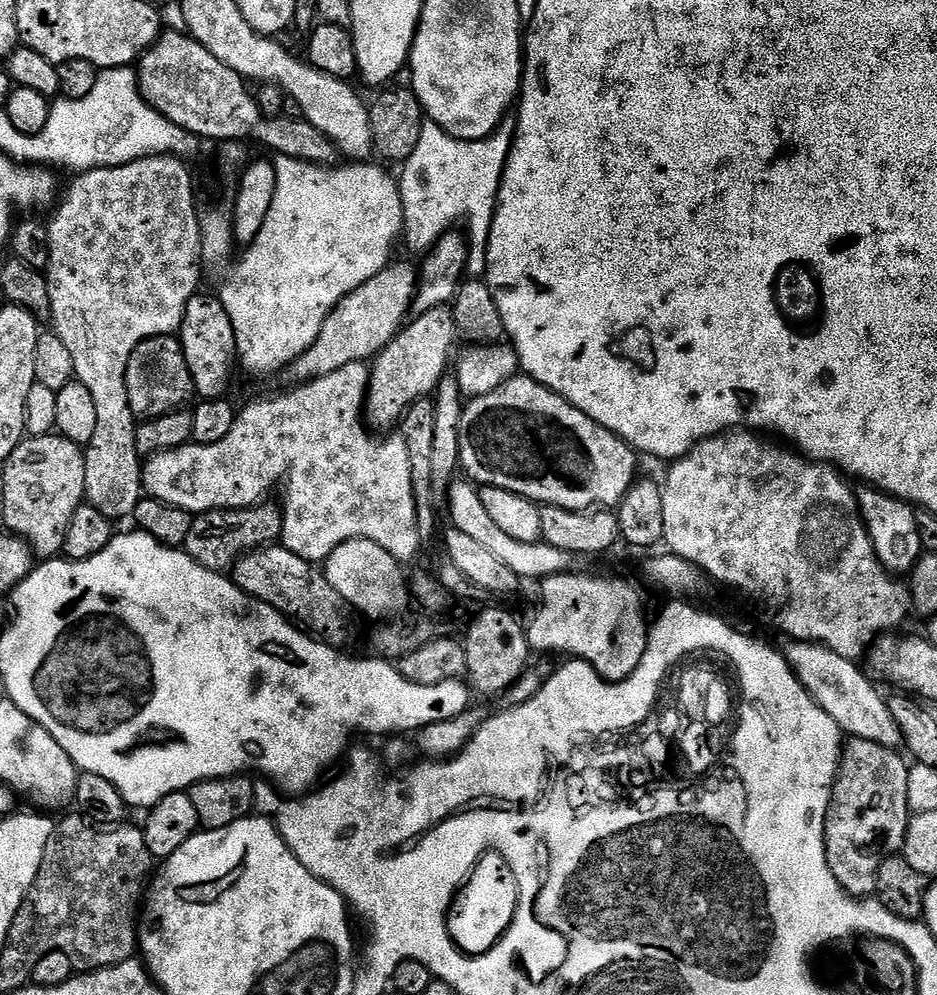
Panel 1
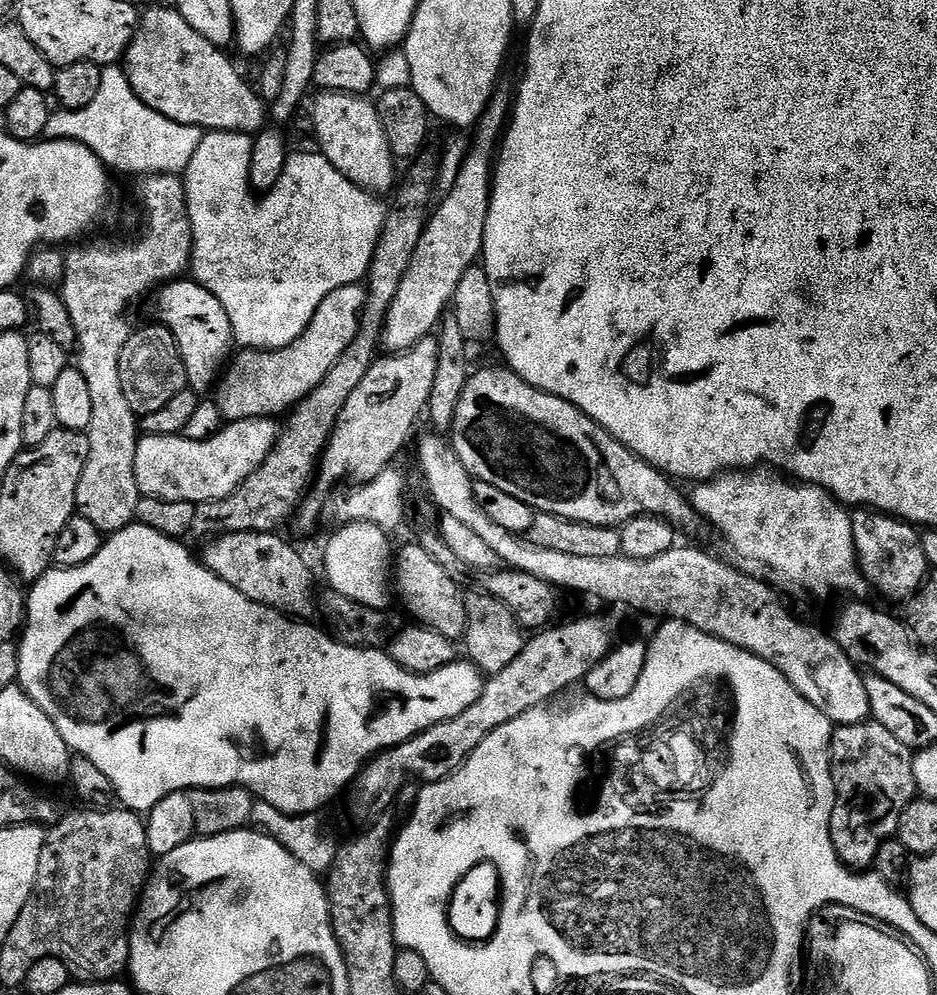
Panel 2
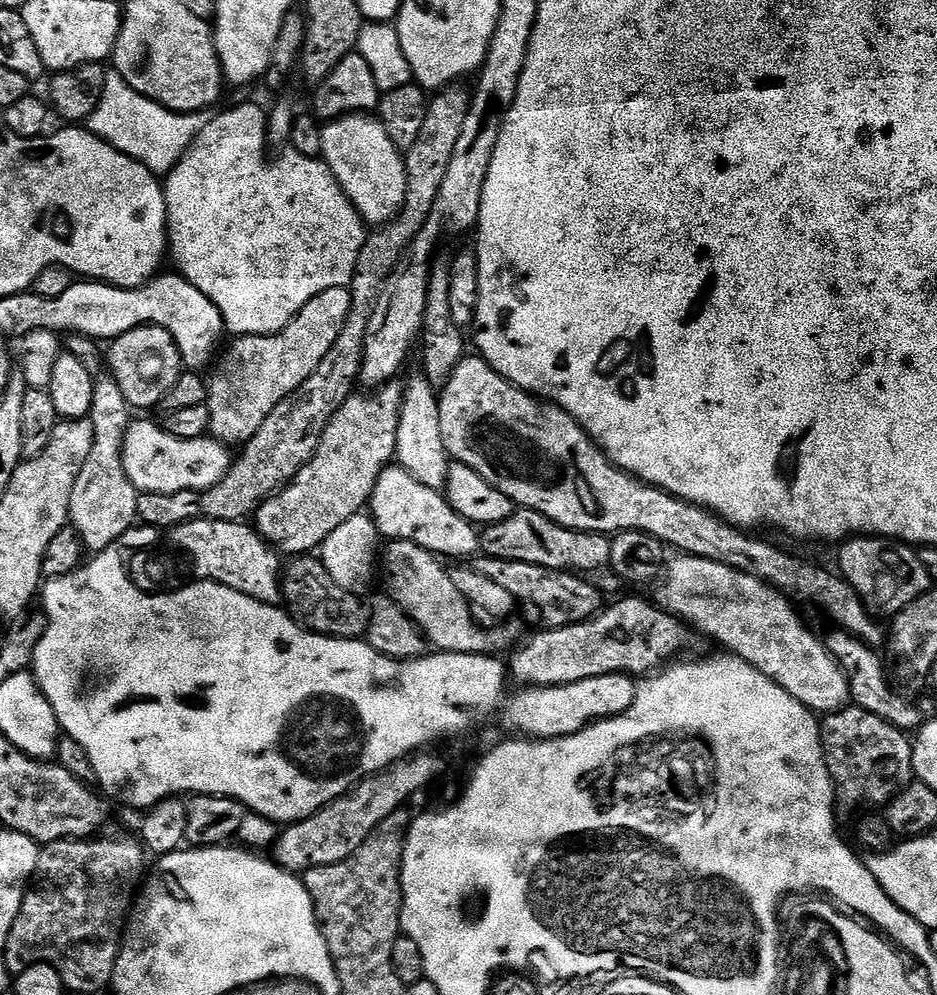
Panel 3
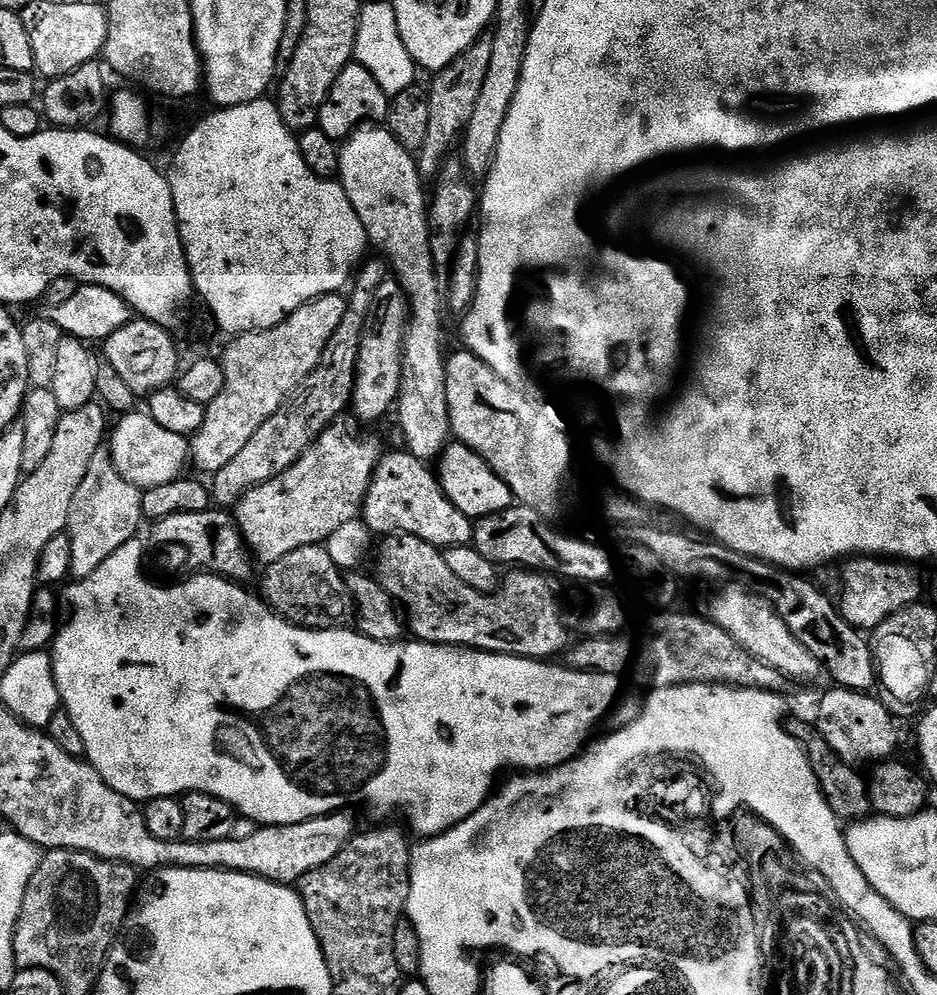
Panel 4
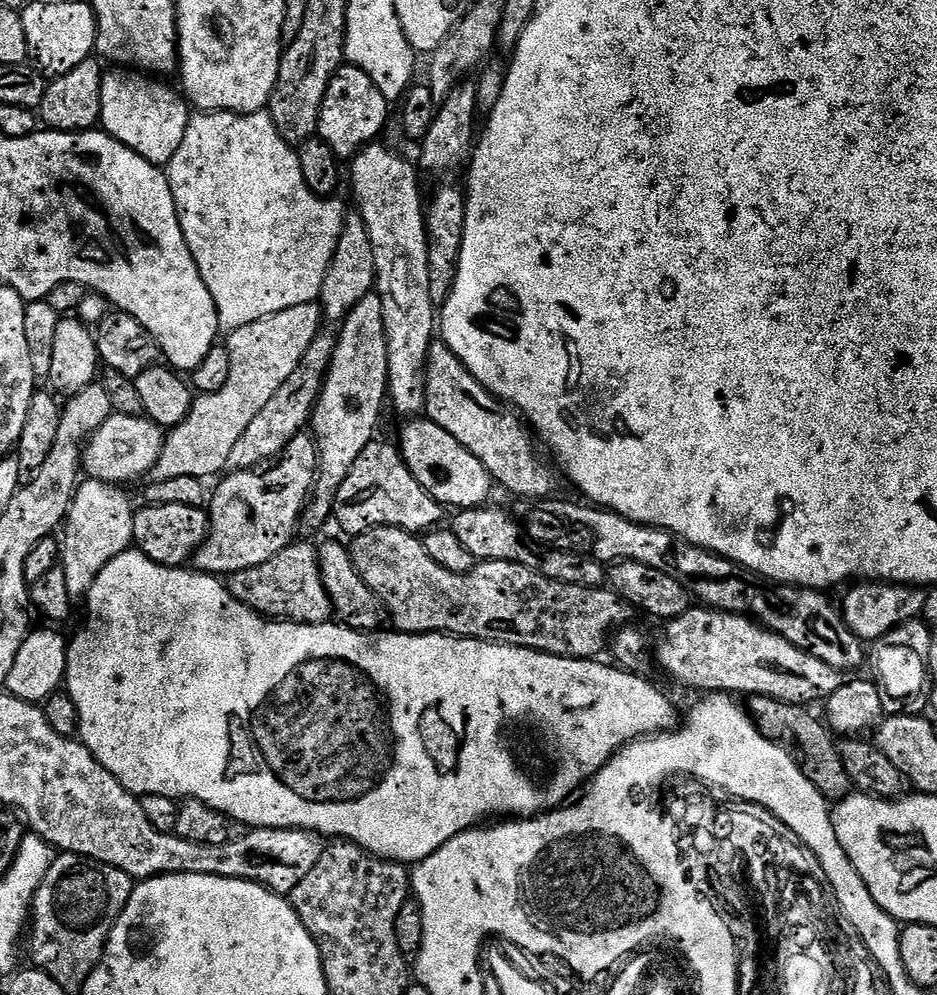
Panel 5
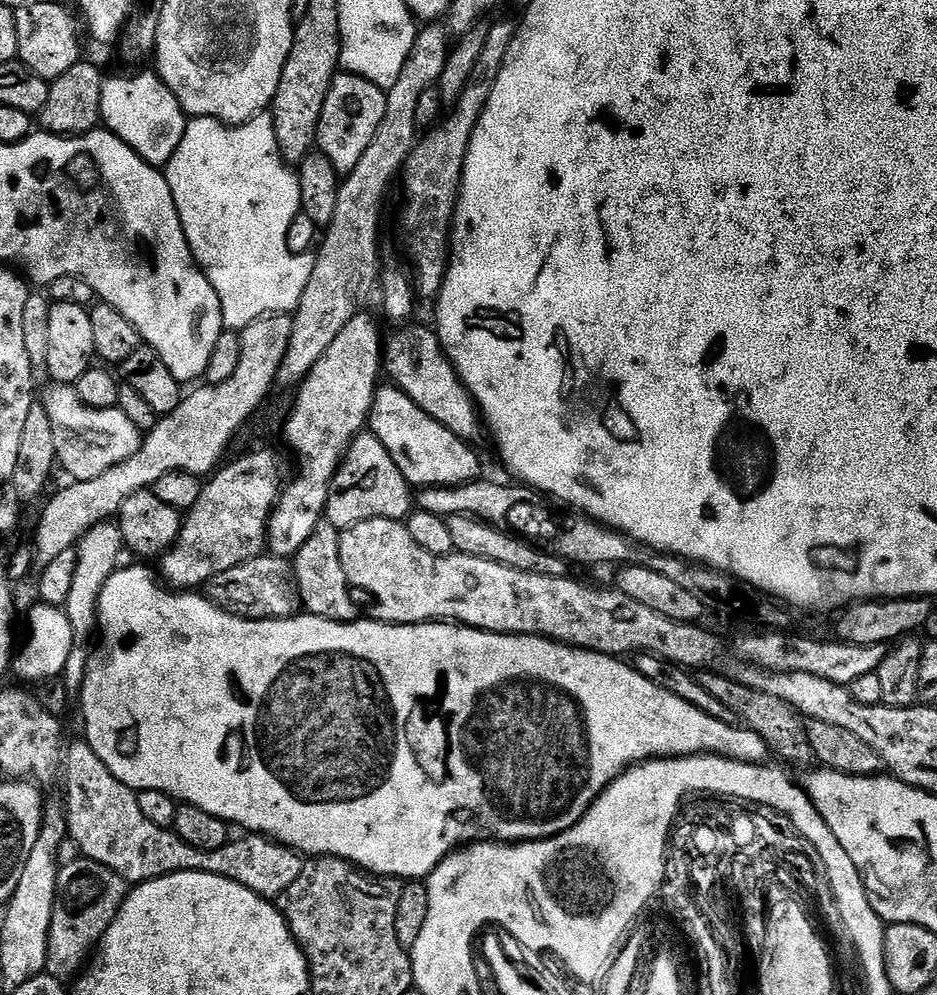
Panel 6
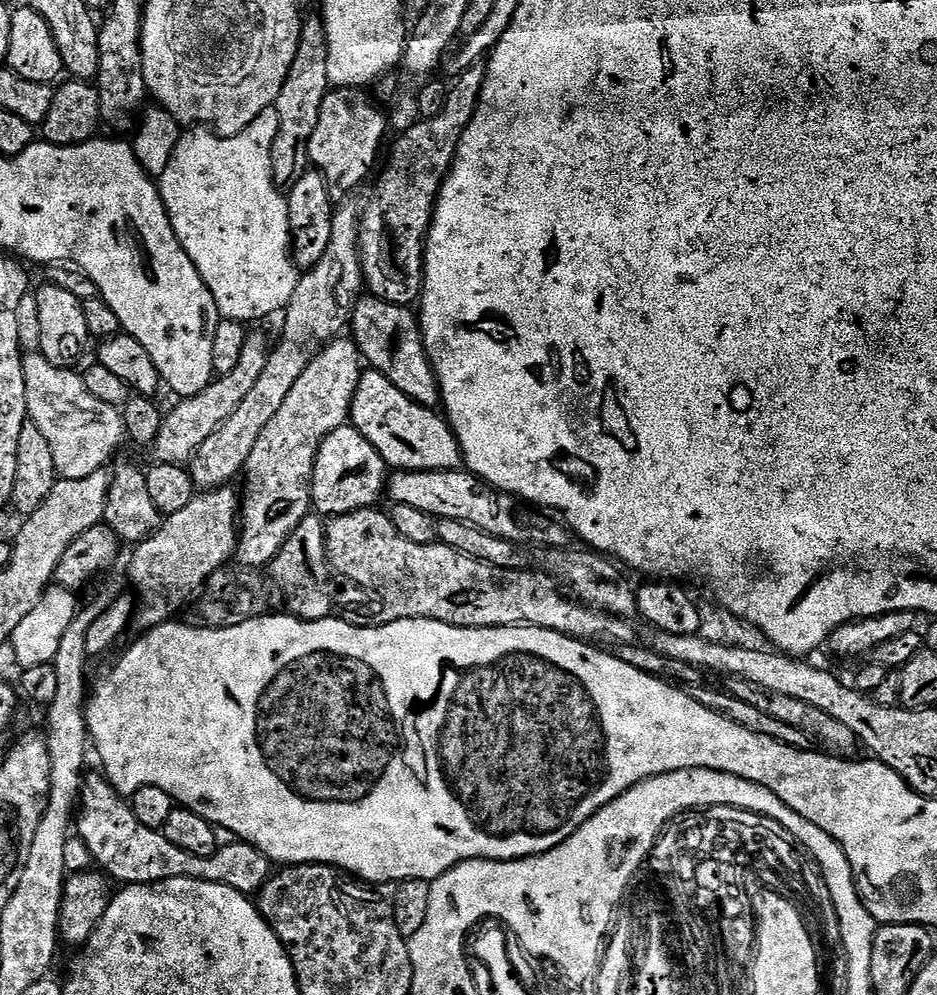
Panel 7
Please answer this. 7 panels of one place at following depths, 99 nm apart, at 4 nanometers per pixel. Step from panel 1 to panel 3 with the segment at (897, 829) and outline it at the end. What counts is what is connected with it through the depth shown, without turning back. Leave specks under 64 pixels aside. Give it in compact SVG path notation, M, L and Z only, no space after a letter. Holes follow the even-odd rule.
M845 706L827 713L820 720L820 745L839 807L887 806L906 785L913 783L913 741L890 722L878 718L878 714L870 714L870 710Z

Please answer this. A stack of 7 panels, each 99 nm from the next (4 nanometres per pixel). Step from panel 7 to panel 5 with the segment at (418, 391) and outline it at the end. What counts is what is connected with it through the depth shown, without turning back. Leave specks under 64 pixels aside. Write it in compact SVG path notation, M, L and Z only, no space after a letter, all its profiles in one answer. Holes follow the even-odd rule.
M434 342L428 347L428 363L424 381L424 412L427 419L433 420L446 434L454 434L482 466L486 466L493 481L516 496L539 502L551 497L556 488L556 476L540 461L536 453L537 441L527 423L504 401L492 396L466 370L462 361L443 342Z

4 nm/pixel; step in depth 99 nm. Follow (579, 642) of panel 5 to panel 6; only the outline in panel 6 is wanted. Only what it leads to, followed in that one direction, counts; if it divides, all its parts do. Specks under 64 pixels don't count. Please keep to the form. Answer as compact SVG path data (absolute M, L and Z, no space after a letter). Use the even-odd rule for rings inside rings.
M374 518L366 522L358 522L354 526L343 529L340 533L340 553L342 554L342 570L346 570L346 578L353 589L369 592L374 599L380 603L380 608L385 612L385 617L394 617L395 623L398 624L455 624L465 628L477 628L483 632L499 632L501 634L511 634L513 636L547 636L550 640L555 640L557 644L568 644L571 648L587 648L590 652L600 652L604 656L615 656L617 658L627 657L629 654L637 652L653 652L658 658L666 658L674 662L680 668L689 670L707 669L715 665L714 662L720 656L720 640L712 632L700 628L699 623L687 624L686 622L674 622L670 618L662 618L662 614L654 614L650 606L642 606L634 598L630 598L625 592L612 588L591 588L588 584L583 584L580 580L572 580L571 575L567 576L547 576L546 574L534 574L533 572L523 572L514 570L510 566L502 566L498 562L486 562L482 558L467 556L461 552L456 552L451 556L435 556L427 550L422 550L414 538L410 538L408 528L399 520L387 520L386 518Z

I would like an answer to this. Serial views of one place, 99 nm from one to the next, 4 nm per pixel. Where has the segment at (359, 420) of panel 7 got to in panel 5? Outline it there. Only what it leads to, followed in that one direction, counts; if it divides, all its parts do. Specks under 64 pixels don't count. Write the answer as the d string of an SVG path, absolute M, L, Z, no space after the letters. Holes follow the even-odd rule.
M412 418L400 432L398 447L400 455L404 457L406 466L414 478L428 491L441 506L452 510L478 508L489 503L488 495L494 489L492 475L454 438L454 434L446 434L442 426L427 418Z

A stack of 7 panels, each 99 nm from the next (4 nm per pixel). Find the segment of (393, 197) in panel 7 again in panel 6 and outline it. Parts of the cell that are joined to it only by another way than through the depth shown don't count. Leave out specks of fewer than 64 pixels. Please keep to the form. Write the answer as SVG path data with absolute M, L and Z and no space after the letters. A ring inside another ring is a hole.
M497 19L493 23L490 34L486 34L486 46L482 46L478 66L474 66L474 74L466 90L458 102L451 105L446 119L417 139L416 149L404 164L404 209L400 212L400 236L412 259L414 287L421 301L435 301L444 285L450 259L452 219L456 216L460 183L464 181L464 163L470 138L482 110L486 110L490 90L494 90L494 82L498 82L498 70L502 70L502 62L506 62L506 54L510 50L510 42L514 42L516 30L517 25L508 20Z

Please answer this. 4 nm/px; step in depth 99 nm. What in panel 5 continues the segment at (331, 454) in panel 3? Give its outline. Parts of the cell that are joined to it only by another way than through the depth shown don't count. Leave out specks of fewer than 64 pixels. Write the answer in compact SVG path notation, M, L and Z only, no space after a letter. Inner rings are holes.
M308 434L295 436L279 459L263 470L229 471L213 492L211 489L206 504L208 537L194 557L195 571L227 578L238 570L270 562L274 554L297 539L300 518L313 495L317 471L316 442Z

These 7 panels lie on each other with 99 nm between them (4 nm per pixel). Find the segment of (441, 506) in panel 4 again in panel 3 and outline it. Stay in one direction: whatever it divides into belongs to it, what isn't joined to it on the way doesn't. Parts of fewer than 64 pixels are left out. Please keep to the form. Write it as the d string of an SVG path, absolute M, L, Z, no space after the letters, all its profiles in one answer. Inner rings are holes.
M384 467L374 486L370 515L376 523L376 531L385 541L414 542L440 558L472 555L475 557L480 552L480 532L477 525L459 516L443 491L422 486L418 478L414 478L402 467Z

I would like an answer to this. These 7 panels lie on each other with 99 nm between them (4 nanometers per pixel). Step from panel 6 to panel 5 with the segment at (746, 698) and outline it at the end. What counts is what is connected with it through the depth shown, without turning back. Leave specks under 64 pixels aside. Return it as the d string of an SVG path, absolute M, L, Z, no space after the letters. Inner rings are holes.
M769 696L751 697L746 704L747 711L756 728L764 739L774 741L780 747L802 752L807 758L801 763L806 778L813 782L824 798L830 802L839 802L847 797L853 789L842 765L839 747L828 726L812 714L807 707L798 704L782 703Z

